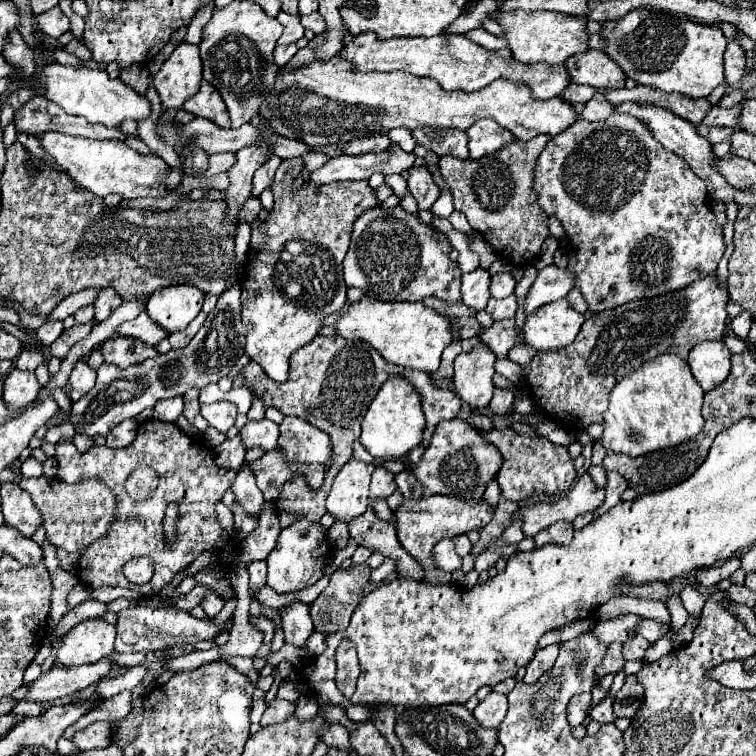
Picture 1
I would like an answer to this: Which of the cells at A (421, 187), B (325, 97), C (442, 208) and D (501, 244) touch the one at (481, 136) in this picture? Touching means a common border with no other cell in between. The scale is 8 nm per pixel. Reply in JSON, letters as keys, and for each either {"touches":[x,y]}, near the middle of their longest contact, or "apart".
{"A":"apart","B":{"touches":[495,121]},"C":"apart","D":{"touches":[491,153]}}

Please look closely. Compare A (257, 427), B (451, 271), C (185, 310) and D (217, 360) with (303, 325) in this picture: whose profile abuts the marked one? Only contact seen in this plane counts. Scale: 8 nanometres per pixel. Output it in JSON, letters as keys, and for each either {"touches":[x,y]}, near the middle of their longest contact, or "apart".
{"A":"apart","B":{"touches":[349,244]},"C":"apart","D":{"touches":[241,316]}}

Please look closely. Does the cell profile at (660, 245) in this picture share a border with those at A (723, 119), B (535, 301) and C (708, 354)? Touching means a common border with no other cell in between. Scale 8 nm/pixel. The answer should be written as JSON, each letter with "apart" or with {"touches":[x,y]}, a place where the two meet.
{"A":"apart","B":{"touches":[572,274]},"C":"apart"}

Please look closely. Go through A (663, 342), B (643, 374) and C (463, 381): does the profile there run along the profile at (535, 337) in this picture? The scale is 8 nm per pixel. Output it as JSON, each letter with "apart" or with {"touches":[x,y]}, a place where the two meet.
{"A":{"touches":[569,344]},"B":"apart","C":"apart"}

